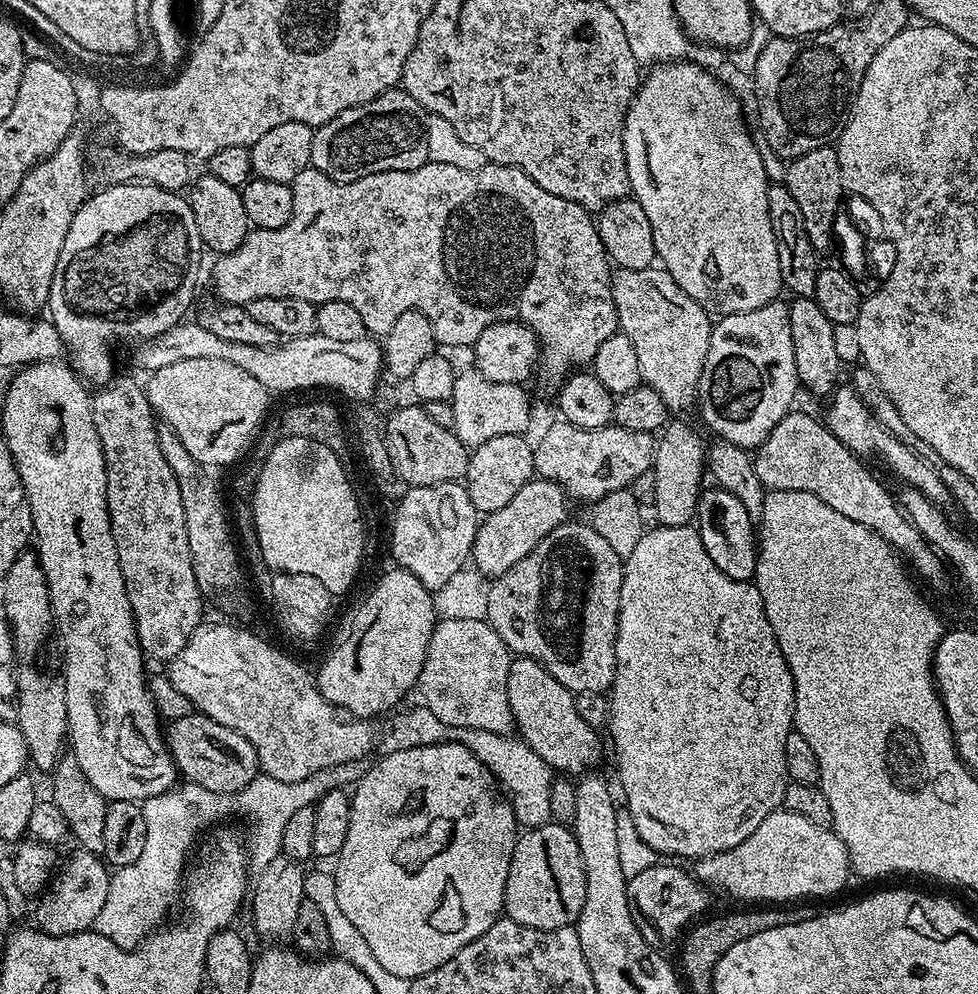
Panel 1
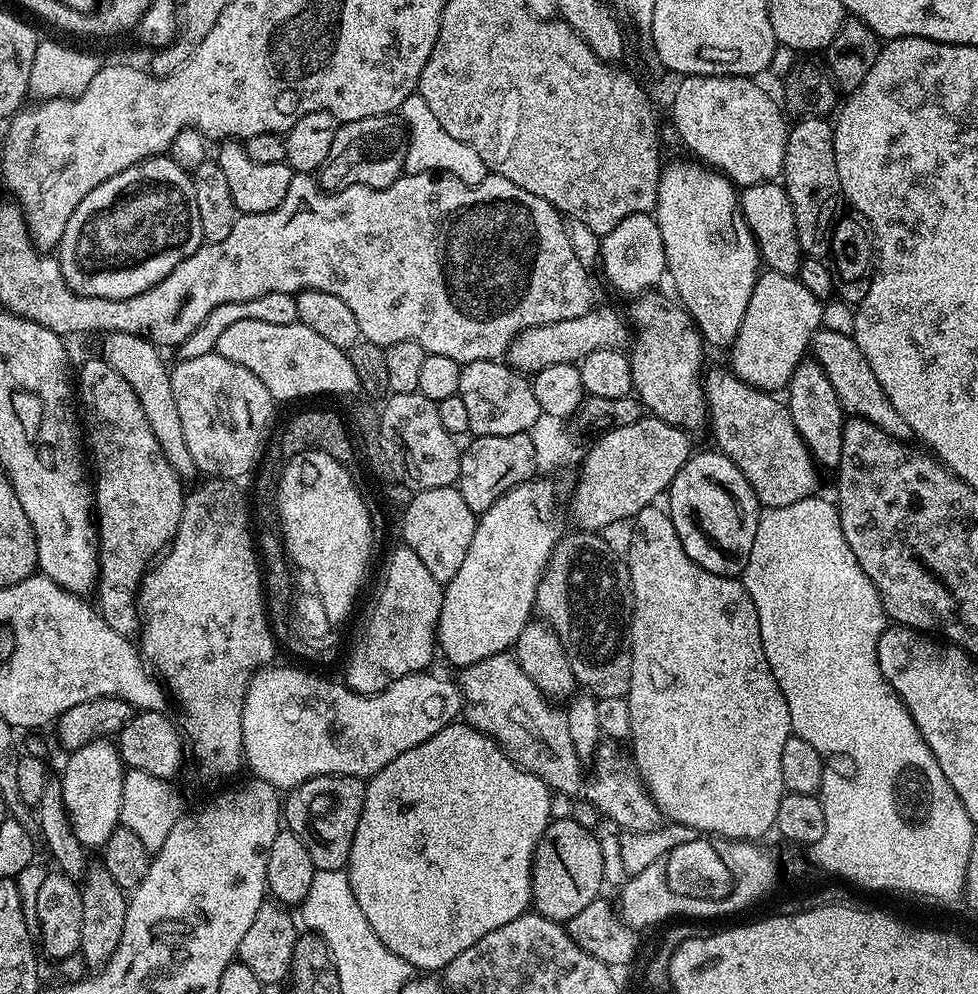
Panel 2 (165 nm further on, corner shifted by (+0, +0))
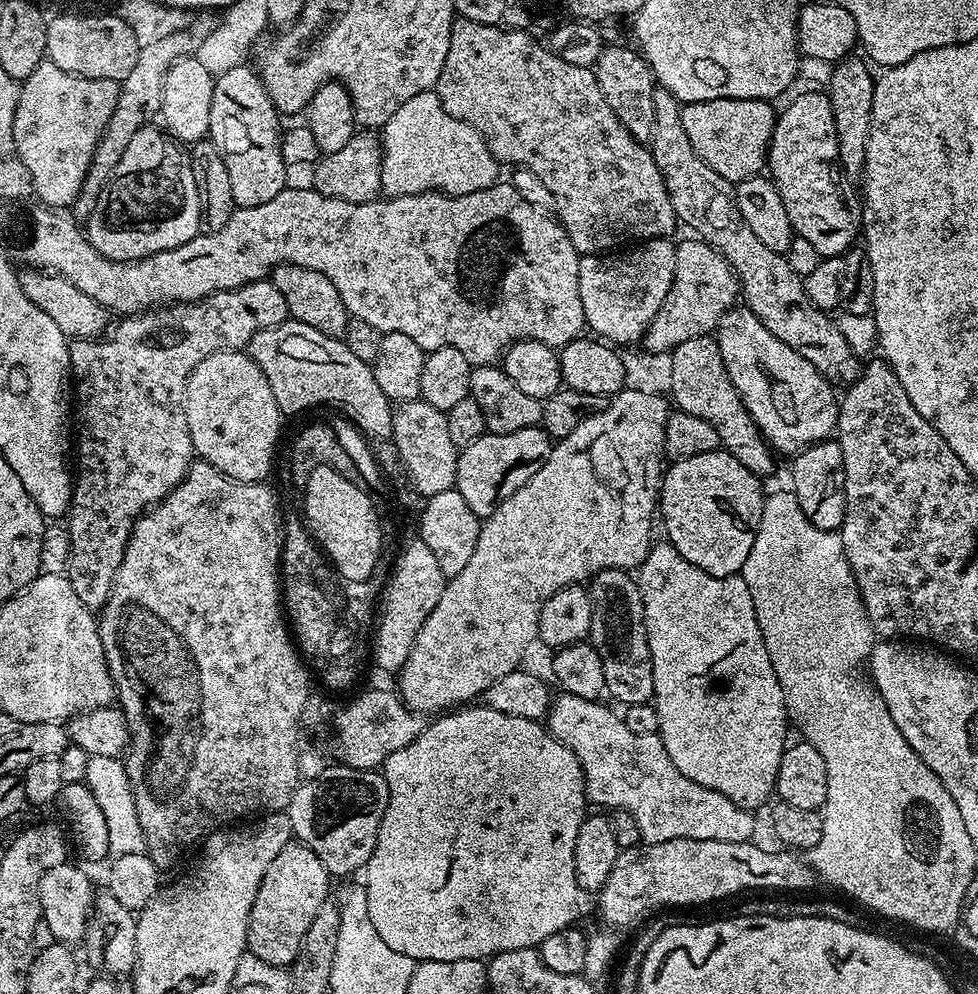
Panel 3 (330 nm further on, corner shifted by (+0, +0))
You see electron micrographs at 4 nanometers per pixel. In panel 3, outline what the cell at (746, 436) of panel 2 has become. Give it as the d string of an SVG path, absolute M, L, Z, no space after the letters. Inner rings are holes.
M711 335L692 338L676 347L671 358L672 384L669 393L673 403L676 402L675 407L710 422L718 433L721 447L755 476L766 478L774 468L773 449L745 410L745 404L741 402L722 362L719 341Z

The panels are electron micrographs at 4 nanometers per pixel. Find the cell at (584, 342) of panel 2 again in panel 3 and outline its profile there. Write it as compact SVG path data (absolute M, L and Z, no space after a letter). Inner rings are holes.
M691 239L676 244L677 268L674 270L673 284L643 334L642 348L645 353L672 353L682 342L715 333L720 327L721 318L733 311L737 303L735 300L741 295L740 282L726 258L719 256L715 248L703 240Z

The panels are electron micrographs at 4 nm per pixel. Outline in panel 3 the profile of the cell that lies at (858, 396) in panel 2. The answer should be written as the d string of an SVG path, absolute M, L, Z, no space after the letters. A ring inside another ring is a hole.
M657 86L654 90L654 130L650 141L650 151L654 158L654 166L662 174L662 182L666 182L666 194L670 194L670 206L674 206L674 214L681 225L693 228L695 235L715 248L717 254L726 258L728 265L732 267L732 273L740 282L743 303L755 314L758 322L778 338L778 342L786 342L790 350L798 350L814 370L818 370L833 386L847 386L853 384L860 377L862 367L861 357L855 356L846 342L842 338L842 330L838 330L836 320L829 313L816 308L812 304L811 298L806 294L804 281L794 274L794 269L790 267L787 255L782 252L775 252L767 248L763 242L750 231L750 226L746 226L746 218L742 218L742 210L738 210L736 201L736 189L733 181L722 178L722 174L714 174L702 158L698 158L698 150L690 143L690 138L682 126L680 117L681 101L676 99L670 90Z

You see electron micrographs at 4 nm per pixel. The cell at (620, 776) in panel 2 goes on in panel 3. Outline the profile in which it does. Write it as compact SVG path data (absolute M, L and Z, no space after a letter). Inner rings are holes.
M561 691L548 709L546 727L552 737L565 744L575 754L584 769L584 790L589 801L601 804L604 810L621 808L634 814L638 822L641 841L645 844L670 842L674 838L695 840L717 840L718 842L751 841L756 832L756 820L747 808L738 807L730 798L718 794L712 788L698 786L666 754L657 734L634 734L619 715L616 716L604 702L587 700L566 691Z

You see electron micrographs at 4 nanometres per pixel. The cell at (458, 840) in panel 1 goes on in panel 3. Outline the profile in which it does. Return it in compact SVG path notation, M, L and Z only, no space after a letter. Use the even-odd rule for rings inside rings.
M464 706L459 710L449 711L447 714L441 715L439 718L427 725L422 734L418 734L418 738L414 738L414 742L410 742L408 748L402 750L394 750L394 754L390 758L386 758L382 765L382 775L384 781L388 783L388 801L386 802L386 810L382 814L382 826L378 826L378 842L374 854L370 854L368 863L362 869L362 887L366 894L366 906L370 910L370 922L374 922L374 930L378 930L378 938L382 938L382 942L386 942L386 946L390 946L390 950L394 950L398 954L406 954L414 961L433 960L434 962L458 962L459 960L484 960L497 956L500 952L506 950L522 950L523 948L536 948L546 938L550 938L550 934L558 934L558 930L573 927L577 923L576 911L580 908L580 896L582 897L582 889L580 883L576 880L576 871L574 870L574 846L578 842L578 830L582 826L582 822L586 819L586 811L584 812L584 804L586 805L586 793L584 790L584 769L580 767L578 758L572 753L568 747L562 742L558 742L552 733L548 731L543 723L535 720L527 720L526 718L514 718L510 714L498 714L498 710L487 706L481 708L470 708L474 706Z

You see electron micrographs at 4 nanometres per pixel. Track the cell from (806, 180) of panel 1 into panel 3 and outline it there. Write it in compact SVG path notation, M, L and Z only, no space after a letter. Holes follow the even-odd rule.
M808 91L812 92L794 97L784 109L779 109L768 147L766 172L775 182L778 194L782 194L786 214L790 214L793 233L806 238L806 242L811 242L821 258L840 258L857 243L861 235L862 208L844 193L844 188L840 185L842 173L838 163L838 134L834 130L834 110L830 106L827 91Z

